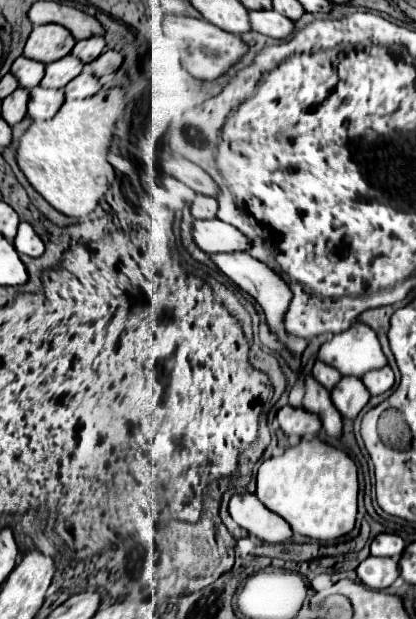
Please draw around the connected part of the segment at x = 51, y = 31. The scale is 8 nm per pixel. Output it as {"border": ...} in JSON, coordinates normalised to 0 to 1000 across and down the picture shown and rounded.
{"border":[[[142,39],[84,42],[60,71],[55,90],[118,103],[118,100],[132,100],[132,97],[161,90],[175,81],[180,68],[185,65],[171,58],[171,52],[161,52],[161,45],[151,45]]]}

